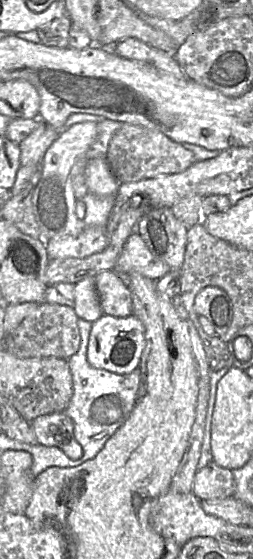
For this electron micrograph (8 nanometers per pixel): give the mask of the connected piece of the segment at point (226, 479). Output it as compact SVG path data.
M214 461L197 470L192 493L200 500L217 500L233 497L236 482L233 471Z

